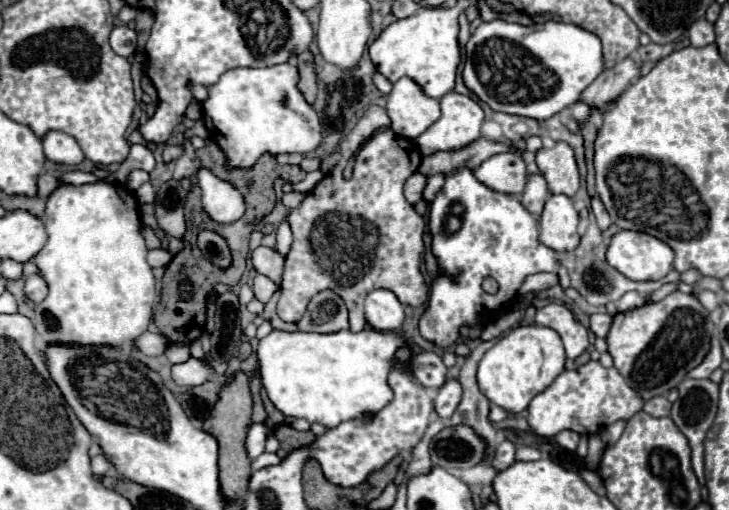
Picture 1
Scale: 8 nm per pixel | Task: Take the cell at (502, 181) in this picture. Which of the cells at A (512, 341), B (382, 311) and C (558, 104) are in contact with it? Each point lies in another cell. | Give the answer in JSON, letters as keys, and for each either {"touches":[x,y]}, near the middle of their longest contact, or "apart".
{"A":"apart","B":"apart","C":"apart"}

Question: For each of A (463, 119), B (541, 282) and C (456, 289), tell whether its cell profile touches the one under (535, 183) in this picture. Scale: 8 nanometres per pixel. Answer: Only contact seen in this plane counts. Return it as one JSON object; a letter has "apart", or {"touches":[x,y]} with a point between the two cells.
{"A":"apart","B":"apart","C":{"touches":[527,209]}}

